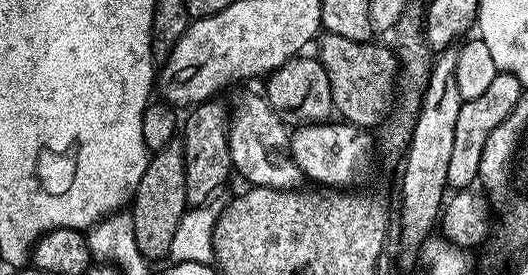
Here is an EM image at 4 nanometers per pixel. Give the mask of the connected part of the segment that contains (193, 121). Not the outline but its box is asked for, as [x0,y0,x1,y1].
[183,99,234,207]

